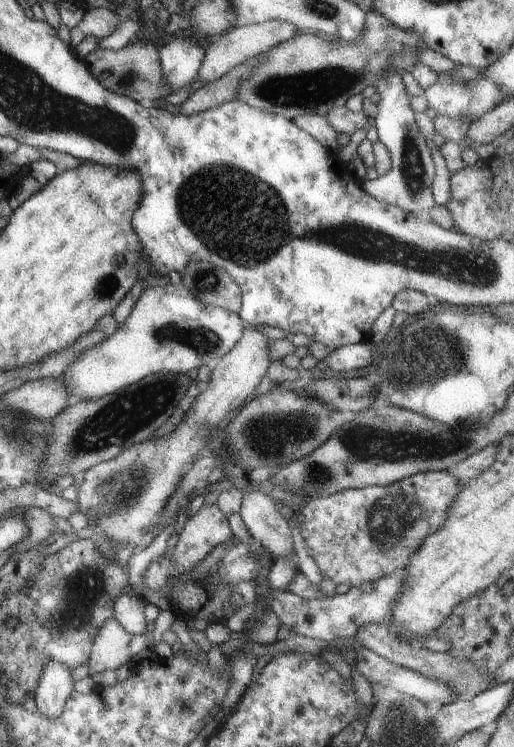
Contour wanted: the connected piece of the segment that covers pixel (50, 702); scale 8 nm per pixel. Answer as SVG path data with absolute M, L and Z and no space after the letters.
M55 661L47 662L34 690L38 713L49 720L57 718L72 691L73 683L71 671L65 665Z

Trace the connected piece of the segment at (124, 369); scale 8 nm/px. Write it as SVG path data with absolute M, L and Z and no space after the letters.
M174 277L165 286L144 289L126 321L100 345L83 351L59 378L64 378L73 403L111 394L153 373L193 374L200 365L212 365L231 350L244 323L237 313L201 302Z

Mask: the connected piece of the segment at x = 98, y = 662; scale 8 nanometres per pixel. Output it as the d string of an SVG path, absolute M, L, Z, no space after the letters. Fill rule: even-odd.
M114 618L103 621L90 646L88 676L95 672L117 670L122 664L130 664L128 651L132 634Z

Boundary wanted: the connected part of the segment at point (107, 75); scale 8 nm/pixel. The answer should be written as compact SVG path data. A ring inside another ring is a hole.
M133 36L130 42L118 50L97 47L87 53L82 60L103 88L115 94L132 98L140 104L150 103L152 100L160 99L171 93L170 86L162 79L158 46L149 41L136 39Z

